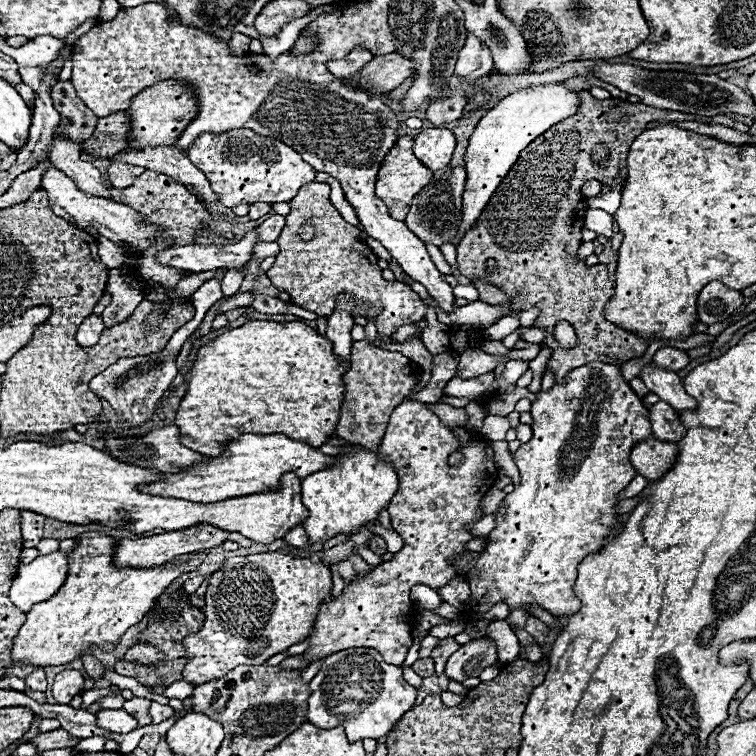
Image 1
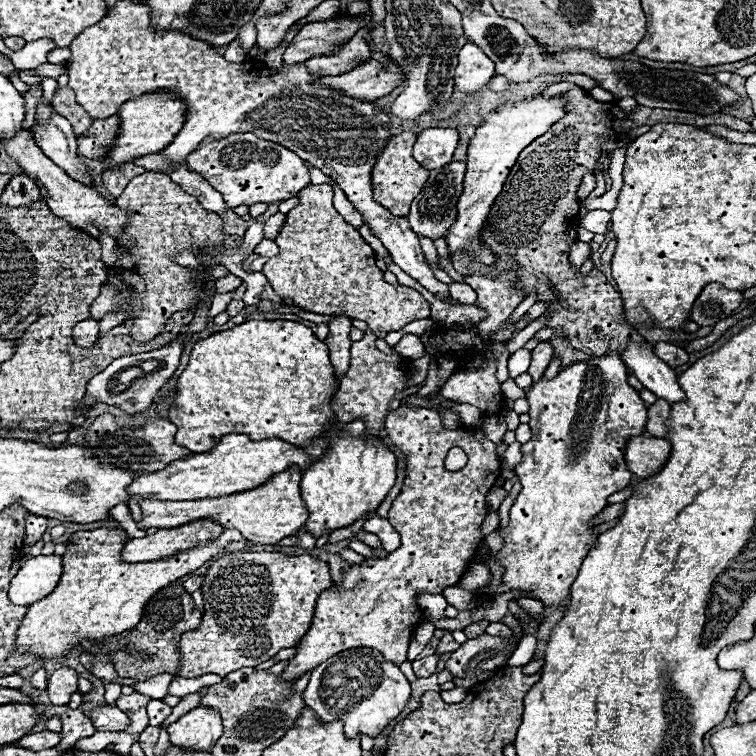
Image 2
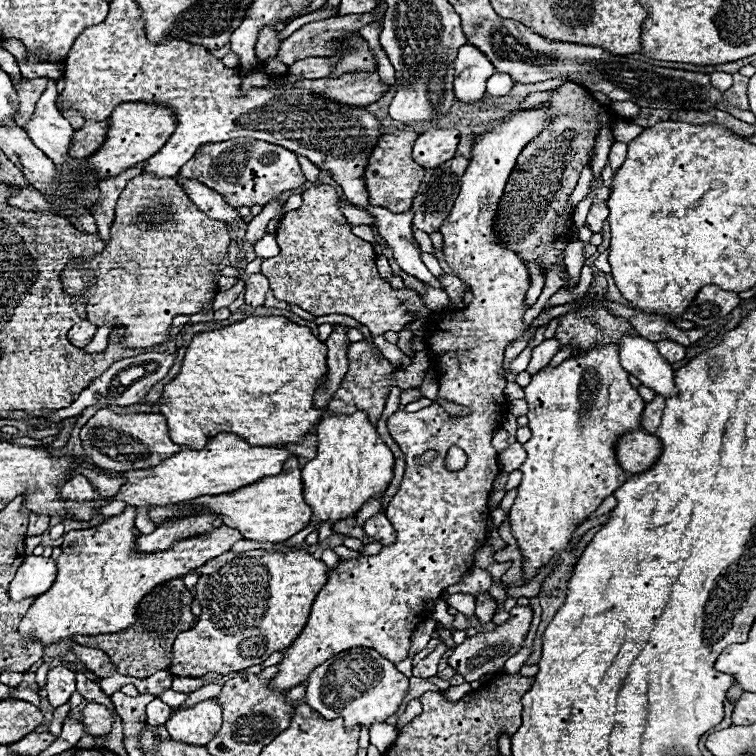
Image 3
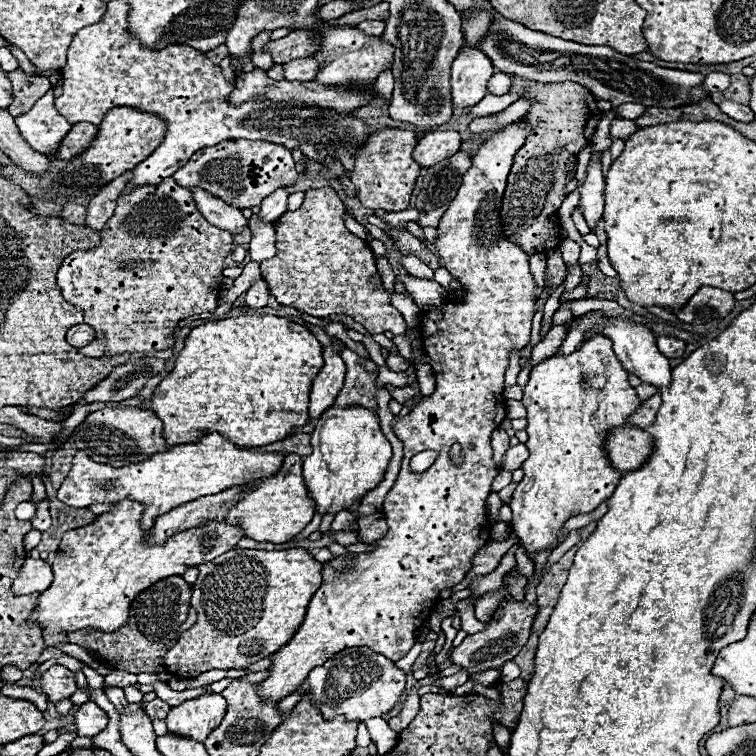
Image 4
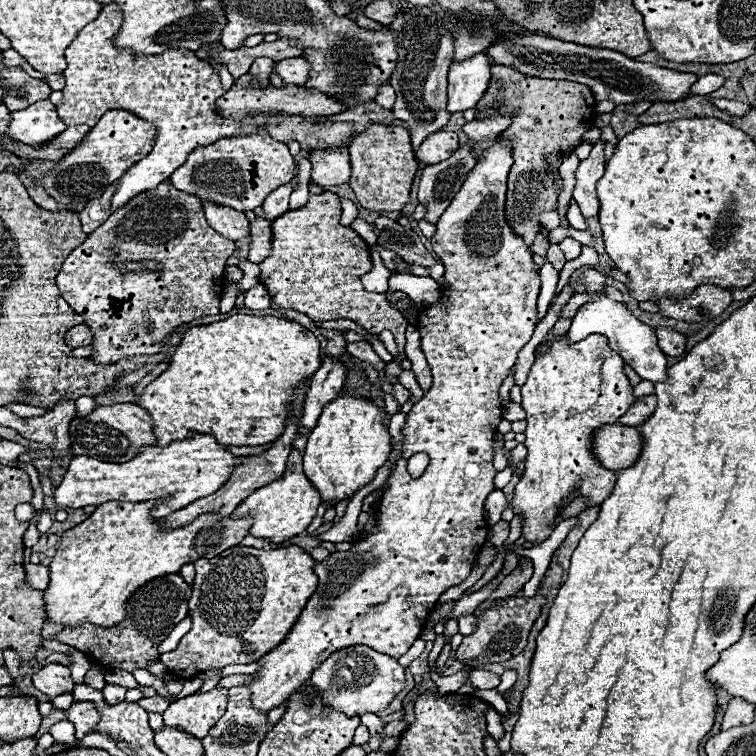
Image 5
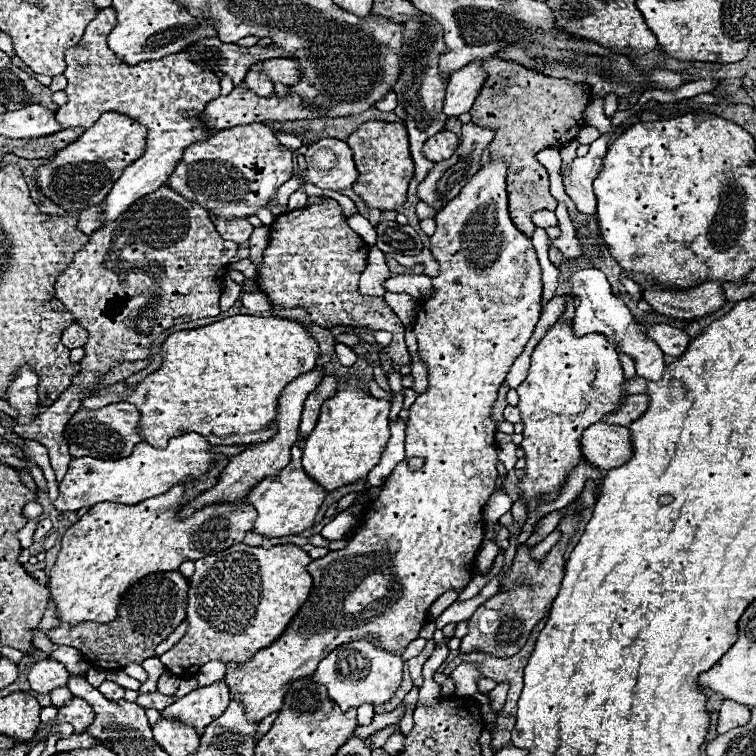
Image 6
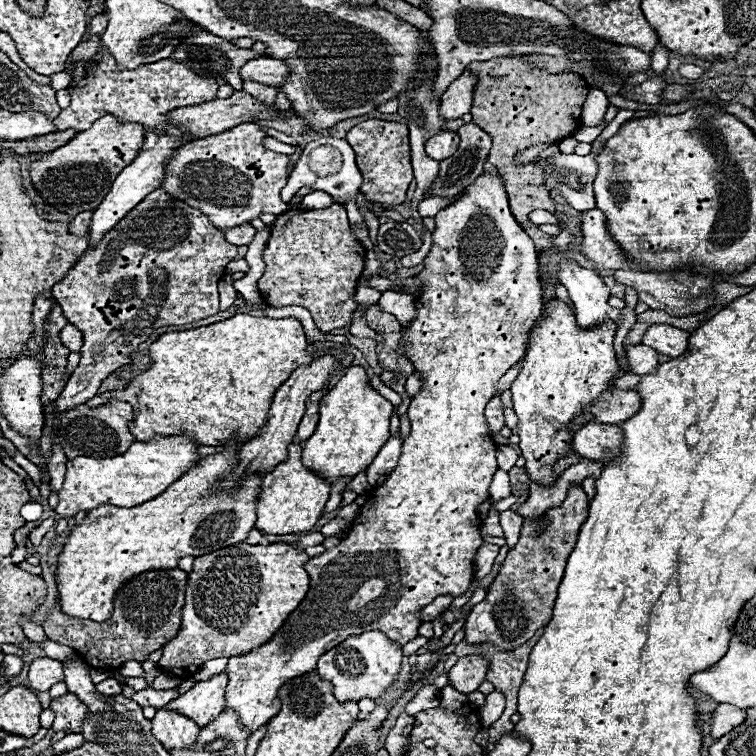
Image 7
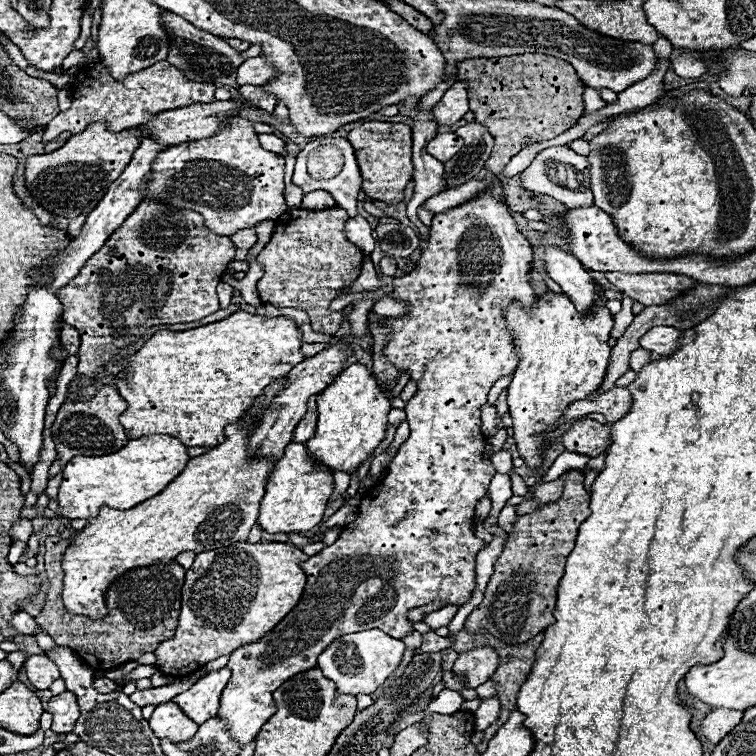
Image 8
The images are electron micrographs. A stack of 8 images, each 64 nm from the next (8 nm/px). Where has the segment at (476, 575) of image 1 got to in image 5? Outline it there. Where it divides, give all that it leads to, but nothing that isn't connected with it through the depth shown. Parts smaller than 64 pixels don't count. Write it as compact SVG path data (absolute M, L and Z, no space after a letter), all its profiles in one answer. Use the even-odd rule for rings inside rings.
M590 334L588 338L568 346L568 338L560 338L558 342L552 342L552 346L536 356L536 362L530 370L530 376L526 384L522 386L522 408L528 412L526 422L526 442L528 448L526 456L526 470L520 482L514 488L514 498L510 508L514 514L522 516L522 538L526 542L532 542L534 546L542 544L550 538L552 530L556 528L556 518L570 502L564 502L568 494L576 490L578 496L584 496L588 502L588 508L600 506L606 496L610 496L610 490L614 490L616 472L606 470L592 452L592 440L594 430L598 430L604 424L614 424L618 418L622 418L622 412L628 412L628 408L634 404L636 396L632 394L632 386L624 374L624 360L616 356L614 350L610 350L606 336L602 334Z

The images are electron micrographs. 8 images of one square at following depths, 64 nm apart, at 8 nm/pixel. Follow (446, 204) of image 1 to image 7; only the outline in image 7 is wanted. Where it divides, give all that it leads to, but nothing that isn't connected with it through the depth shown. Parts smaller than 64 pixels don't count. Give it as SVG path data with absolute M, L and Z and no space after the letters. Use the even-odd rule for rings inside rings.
M464 124L458 130L462 142L454 156L440 162L440 172L430 184L430 192L426 198L454 198L458 196L468 184L474 182L476 176L482 174L484 160L490 152L492 138L488 132L478 128L476 124Z

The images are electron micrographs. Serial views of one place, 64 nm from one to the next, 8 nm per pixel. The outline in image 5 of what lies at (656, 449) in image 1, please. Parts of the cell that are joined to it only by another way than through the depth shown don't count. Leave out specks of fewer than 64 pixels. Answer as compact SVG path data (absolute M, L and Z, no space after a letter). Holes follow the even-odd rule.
M608 424L594 434L594 454L608 470L630 468L644 448L642 434L634 426Z

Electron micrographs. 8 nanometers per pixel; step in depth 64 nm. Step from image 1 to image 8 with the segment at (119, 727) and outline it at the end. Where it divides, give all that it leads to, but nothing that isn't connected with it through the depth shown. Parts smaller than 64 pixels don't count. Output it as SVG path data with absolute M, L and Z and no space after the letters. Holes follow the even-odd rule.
M68 690L58 694L58 696L52 696L46 710L54 716L54 722L52 722L50 730L54 730L56 734L72 732L76 720L80 718L80 706L76 702L76 696Z

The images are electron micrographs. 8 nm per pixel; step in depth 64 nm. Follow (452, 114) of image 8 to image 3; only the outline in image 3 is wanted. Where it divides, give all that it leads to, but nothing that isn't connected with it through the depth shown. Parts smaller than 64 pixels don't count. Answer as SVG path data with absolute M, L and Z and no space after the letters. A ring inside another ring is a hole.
M464 44L458 50L454 74L454 94L460 102L470 104L480 100L486 92L486 82L494 74L492 62L472 44Z

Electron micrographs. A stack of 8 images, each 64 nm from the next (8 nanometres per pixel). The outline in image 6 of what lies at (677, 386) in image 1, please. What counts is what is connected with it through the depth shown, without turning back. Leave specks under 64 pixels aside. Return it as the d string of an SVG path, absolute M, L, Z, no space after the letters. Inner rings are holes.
M584 268L584 270L574 272L570 276L568 284L572 288L572 296L580 298L580 304L576 308L576 316L572 322L574 334L586 336L586 332L602 332L608 340L612 340L612 344L616 344L616 346L620 344L620 350L636 362L634 366L636 366L636 374L640 378L660 380L664 366L666 366L662 350L658 348L658 344L654 340L650 340L646 336L648 326L642 326L640 322L636 322L632 312L628 310L628 306L610 292L610 284L608 284L606 276L596 268Z

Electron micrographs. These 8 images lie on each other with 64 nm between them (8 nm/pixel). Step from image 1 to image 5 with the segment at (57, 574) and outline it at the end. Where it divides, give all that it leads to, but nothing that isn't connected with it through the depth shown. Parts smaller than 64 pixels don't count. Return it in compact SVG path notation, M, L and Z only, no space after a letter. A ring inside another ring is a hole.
M26 562L24 572L26 572L26 580L24 580L26 588L34 588L34 590L46 590L48 588L48 580L50 580L48 566Z

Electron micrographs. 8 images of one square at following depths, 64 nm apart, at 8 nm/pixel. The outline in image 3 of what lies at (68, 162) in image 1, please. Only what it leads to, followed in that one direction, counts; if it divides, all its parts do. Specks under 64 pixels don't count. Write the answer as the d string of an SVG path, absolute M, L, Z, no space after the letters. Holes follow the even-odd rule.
M48 80L46 90L36 104L36 112L32 120L24 126L24 130L28 132L36 148L42 148L42 152L46 152L46 156L50 156L54 164L64 166L72 160L68 156L68 150L70 150L74 130L54 106L56 96L58 96L56 80Z

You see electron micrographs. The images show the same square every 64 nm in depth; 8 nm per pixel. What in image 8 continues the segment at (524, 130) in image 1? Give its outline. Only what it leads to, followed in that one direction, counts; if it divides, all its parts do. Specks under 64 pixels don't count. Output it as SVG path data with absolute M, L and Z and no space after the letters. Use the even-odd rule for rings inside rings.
M490 188L456 208L434 214L430 242L416 268L408 276L394 278L392 294L406 300L410 312L406 318L388 320L394 338L384 346L384 354L396 368L408 368L410 378L418 382L416 396L406 404L410 438L398 448L386 476L362 500L356 520L344 526L332 546L326 546L302 564L308 584L298 606L268 636L230 654L228 668L232 678L222 692L218 716L230 724L230 732L240 746L252 742L266 720L274 716L276 702L272 692L296 672L316 668L322 650L340 636L366 628L382 628L386 634L402 640L414 632L414 622L408 620L412 608L434 600L460 606L470 600L476 588L476 554L486 546L472 532L474 506L486 496L488 484L496 474L492 456L486 454L480 412L494 382L508 376L518 364L514 338L506 328L506 312L512 302L522 302L526 308L534 304L536 290L530 282L532 262L530 242L518 230L502 194Z

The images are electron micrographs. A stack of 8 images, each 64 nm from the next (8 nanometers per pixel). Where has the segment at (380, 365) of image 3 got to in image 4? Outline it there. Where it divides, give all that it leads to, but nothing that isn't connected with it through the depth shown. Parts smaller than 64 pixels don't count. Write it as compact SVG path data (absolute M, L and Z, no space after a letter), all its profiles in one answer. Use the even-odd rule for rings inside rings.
M344 348L342 358L348 366L346 378L344 378L344 388L338 392L336 400L332 406L340 408L350 408L350 406L364 406L368 410L378 412L378 402L376 402L376 378L378 372L368 372L362 362L366 360L364 356L358 356L354 350Z

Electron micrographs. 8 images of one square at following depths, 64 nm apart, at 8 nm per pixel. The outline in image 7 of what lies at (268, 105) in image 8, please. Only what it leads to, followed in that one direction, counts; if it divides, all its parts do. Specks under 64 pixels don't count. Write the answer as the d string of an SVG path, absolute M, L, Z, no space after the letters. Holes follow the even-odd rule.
M246 80L244 90L250 92L254 98L262 100L264 104L274 104L274 98L276 98L276 88L274 86L260 84L260 82L254 82L254 80Z

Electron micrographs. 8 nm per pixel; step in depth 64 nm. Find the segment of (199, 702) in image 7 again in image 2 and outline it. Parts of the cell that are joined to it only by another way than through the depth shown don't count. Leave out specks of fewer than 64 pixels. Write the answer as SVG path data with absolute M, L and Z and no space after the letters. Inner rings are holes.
M198 706L178 718L166 730L170 734L170 742L178 748L212 752L210 748L214 746L214 740L220 740L222 736L222 720L212 708Z

